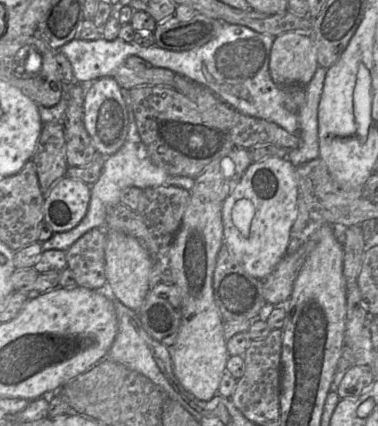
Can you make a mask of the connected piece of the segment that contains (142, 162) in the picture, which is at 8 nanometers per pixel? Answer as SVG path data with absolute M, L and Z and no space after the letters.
M122 88L122 93L129 119L129 130L126 141L115 154L107 157L99 179L91 185L91 199L88 211L83 220L69 231L53 234L51 238L42 243L44 251L51 249L67 251L79 238L91 229L106 227L107 213L111 207L121 202L121 192L127 187L134 186L146 189L157 186L177 186L191 191L194 186L195 178L171 175L152 161L137 129L130 92L128 89Z

